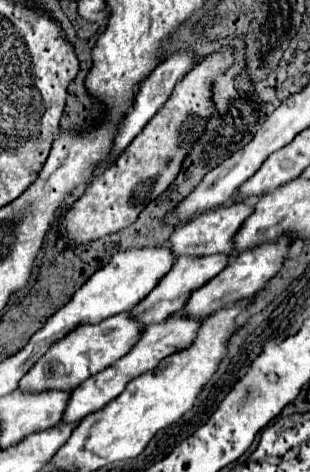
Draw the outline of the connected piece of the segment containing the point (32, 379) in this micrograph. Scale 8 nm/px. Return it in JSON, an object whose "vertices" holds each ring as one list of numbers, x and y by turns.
{"vertices":[[120,312,112,318,106,318,100,324,78,326,66,338,56,342,46,352,46,356,42,356,34,364,34,368,20,380,20,388,32,390,32,392,42,392,48,388,72,390,80,386,84,380,88,380,92,374,108,368,118,358,122,358,130,350,130,346,138,342,138,334,142,334,142,330,144,330,144,324,136,322,128,312]]}

